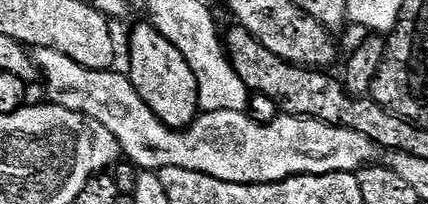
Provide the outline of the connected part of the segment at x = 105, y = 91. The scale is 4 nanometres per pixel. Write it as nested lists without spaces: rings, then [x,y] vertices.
[[[39,48],[35,51],[34,61],[37,71],[42,75],[42,82],[48,85],[48,94],[55,105],[70,108],[70,112],[82,112],[105,128],[110,128],[120,142],[123,157],[136,166],[137,170],[155,170],[162,168],[186,168],[190,172],[202,172],[214,176],[218,180],[226,180],[243,186],[253,186],[259,182],[281,182],[299,174],[350,174],[362,166],[377,161],[378,147],[362,132],[350,132],[346,128],[337,128],[313,118],[294,118],[281,116],[268,126],[254,121],[247,113],[204,112],[186,130],[171,130],[156,113],[138,96],[132,79],[127,73],[116,74],[115,69],[91,70],[82,68],[78,60],[70,60],[70,56],[62,56],[62,52],[54,52],[54,48]]]

